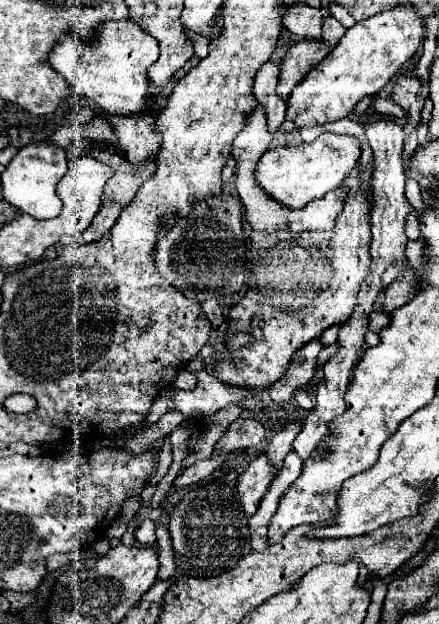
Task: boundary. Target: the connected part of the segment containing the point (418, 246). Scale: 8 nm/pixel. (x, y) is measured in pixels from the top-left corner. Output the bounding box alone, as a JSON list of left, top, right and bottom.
[406,240,422,268]

